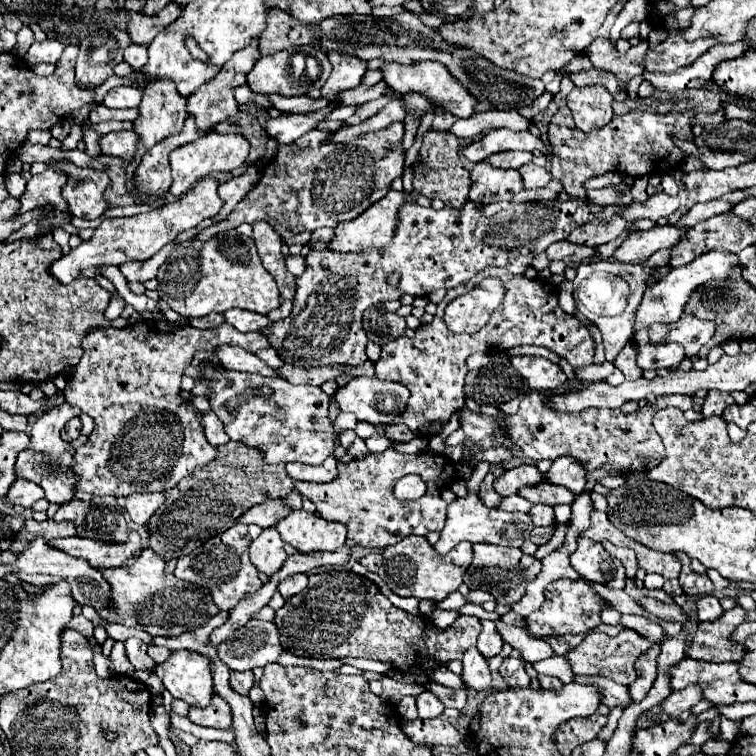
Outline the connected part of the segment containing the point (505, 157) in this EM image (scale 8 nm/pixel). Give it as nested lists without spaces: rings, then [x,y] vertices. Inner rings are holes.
[[[503,152],[503,154],[493,154],[491,158],[487,158],[487,162],[491,166],[499,166],[499,168],[521,168],[523,164],[531,162],[533,154],[531,152]]]

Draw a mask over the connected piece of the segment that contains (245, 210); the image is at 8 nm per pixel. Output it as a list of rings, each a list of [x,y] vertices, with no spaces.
[[[393,122],[385,130],[363,134],[347,144],[321,144],[331,132],[311,130],[299,138],[299,142],[279,146],[275,158],[261,170],[259,182],[233,212],[223,222],[201,230],[195,238],[209,240],[243,222],[265,220],[287,240],[305,230],[313,232],[323,226],[335,228],[337,222],[357,218],[389,192],[389,184],[395,178],[403,176],[403,132],[403,122]]]

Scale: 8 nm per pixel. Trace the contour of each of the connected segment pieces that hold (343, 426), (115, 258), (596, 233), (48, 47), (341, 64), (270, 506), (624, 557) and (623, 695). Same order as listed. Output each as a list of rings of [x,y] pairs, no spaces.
[[[340,413],[335,421],[333,422],[335,429],[335,447],[339,446],[339,436],[345,430],[355,430],[357,424],[357,420],[353,413]]]
[[[205,178],[205,180],[197,182],[195,188],[185,192],[179,200],[169,202],[161,208],[155,208],[153,212],[137,214],[131,218],[103,220],[103,224],[93,232],[93,236],[89,240],[81,242],[77,248],[71,248],[69,254],[65,254],[57,262],[53,262],[49,266],[49,274],[55,280],[59,280],[61,284],[69,284],[71,280],[75,280],[81,274],[81,270],[85,270],[89,266],[109,266],[109,264],[121,266],[129,260],[139,260],[139,262],[149,260],[165,244],[173,242],[177,238],[177,234],[181,234],[183,230],[195,228],[199,222],[203,222],[205,218],[213,218],[221,210],[223,200],[217,194],[217,186],[219,184],[215,178]]]
[[[619,216],[611,218],[611,222],[607,222],[607,224],[591,218],[591,220],[585,222],[583,226],[575,228],[575,230],[567,236],[567,242],[583,244],[583,246],[601,246],[601,244],[605,244],[605,242],[615,240],[615,238],[625,230],[625,226],[627,226],[627,222],[623,222]]]
[[[49,38],[43,40],[43,42],[33,42],[27,56],[25,56],[25,60],[31,66],[35,66],[39,62],[57,62],[63,48],[65,48],[63,44],[59,44],[57,40],[49,40]]]
[[[329,52],[327,60],[331,62],[331,76],[323,84],[321,96],[339,94],[343,90],[351,90],[351,88],[359,86],[363,74],[367,72],[367,64],[363,60],[359,60],[359,58]]]
[[[263,502],[259,506],[253,506],[251,510],[247,510],[243,516],[239,516],[237,522],[241,524],[257,524],[261,528],[269,528],[275,526],[281,518],[285,518],[291,510],[283,506],[283,502]]]
[[[603,542],[603,548],[613,556],[613,558],[619,558],[621,562],[623,562],[623,566],[625,566],[625,570],[627,570],[627,578],[635,578],[635,572],[637,572],[637,556],[635,556],[635,552],[633,550],[629,550],[629,548],[619,548],[619,546],[615,546],[615,544],[611,544],[611,542]]]
[[[573,676],[573,682],[577,684],[589,684],[595,686],[597,690],[601,690],[599,698],[601,704],[615,708],[615,706],[629,706],[629,698],[627,698],[627,686],[611,682],[609,678],[603,676]]]

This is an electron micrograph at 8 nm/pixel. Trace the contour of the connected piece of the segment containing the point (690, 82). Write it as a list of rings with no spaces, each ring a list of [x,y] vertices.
[[[735,42],[733,46],[719,46],[715,44],[711,50],[707,50],[701,58],[697,58],[693,64],[679,68],[677,72],[663,74],[663,72],[643,72],[643,78],[653,84],[655,90],[663,92],[677,92],[683,88],[703,88],[715,70],[715,66],[723,60],[731,60],[741,56],[749,46],[745,42]]]

